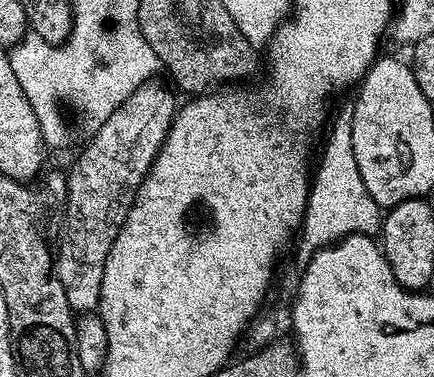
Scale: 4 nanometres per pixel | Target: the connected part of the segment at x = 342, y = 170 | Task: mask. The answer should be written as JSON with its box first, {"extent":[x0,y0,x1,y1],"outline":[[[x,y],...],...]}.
{"extent":[304,105,382,253],"outline":[[[345,105],[331,120],[327,128],[328,140],[324,143],[324,157],[320,172],[315,172],[308,192],[308,207],[304,211],[304,243],[309,252],[315,253],[322,247],[330,247],[348,235],[375,236],[380,230],[382,209],[366,193],[362,173],[358,173],[358,161],[354,161],[354,125],[351,106]]]}

